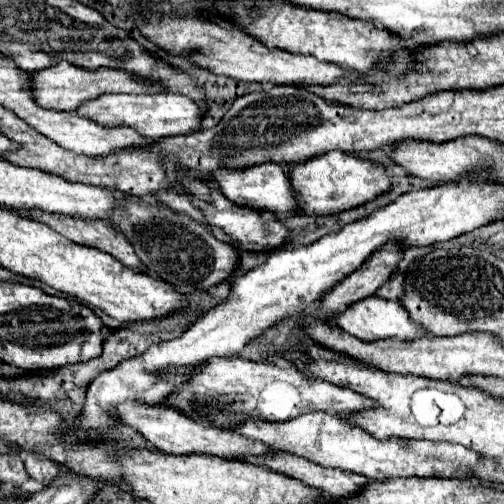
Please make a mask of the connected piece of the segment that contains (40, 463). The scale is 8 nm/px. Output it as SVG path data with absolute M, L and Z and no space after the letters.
M32 454L24 460L24 466L26 466L28 476L32 476L34 480L38 480L38 482L42 482L46 486L50 486L60 474L60 466L58 464L50 462L46 458L36 458Z

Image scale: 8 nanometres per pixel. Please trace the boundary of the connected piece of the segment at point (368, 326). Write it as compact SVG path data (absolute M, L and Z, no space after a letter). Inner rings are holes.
M376 294L372 296L366 296L364 300L358 300L356 304L352 304L350 308L346 308L344 312L332 316L332 320L346 332L350 332L352 336L360 338L360 340L380 340L380 338L400 338L400 340L416 340L416 338L422 338L422 336L428 336L428 332L424 332L424 328L416 326L408 312L398 304L398 302L392 302L392 300L384 300Z

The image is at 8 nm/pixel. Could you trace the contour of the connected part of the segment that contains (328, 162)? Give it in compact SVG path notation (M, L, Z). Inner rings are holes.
M326 152L324 156L316 156L316 160L306 160L304 164L288 166L288 178L298 200L300 212L306 216L338 214L366 204L390 190L390 176L384 166L378 166L370 160L354 158L346 152Z

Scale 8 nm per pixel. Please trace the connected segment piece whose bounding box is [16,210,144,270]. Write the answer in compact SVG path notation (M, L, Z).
M16 210L16 212L24 218L32 218L50 226L52 230L56 230L58 234L66 236L76 244L92 246L106 254L112 254L116 260L120 260L124 266L132 270L144 268L134 248L124 240L124 236L118 236L118 232L114 232L114 228L106 220L80 220L74 216L58 216L40 210Z

